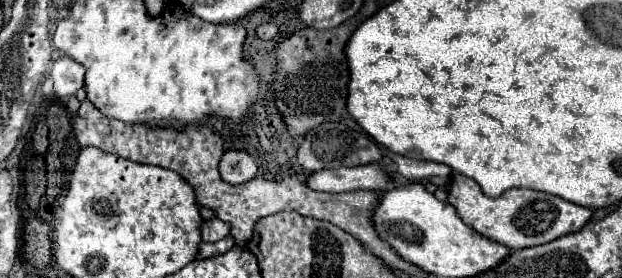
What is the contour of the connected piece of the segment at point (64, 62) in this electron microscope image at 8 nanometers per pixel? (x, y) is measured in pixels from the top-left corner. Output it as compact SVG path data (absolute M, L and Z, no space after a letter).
M60 57L54 61L50 75L54 79L54 91L60 99L72 97L84 85L84 67L70 57Z

